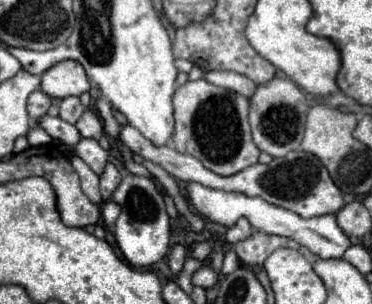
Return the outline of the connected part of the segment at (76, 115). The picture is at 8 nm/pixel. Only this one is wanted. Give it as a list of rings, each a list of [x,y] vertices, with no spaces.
[[[71,96],[71,98],[65,98],[65,100],[61,100],[61,104],[59,104],[59,118],[63,118],[65,122],[69,122],[69,124],[75,124],[79,118],[81,118],[81,114],[85,112],[85,106],[79,102],[79,98],[75,98],[75,96]]]

